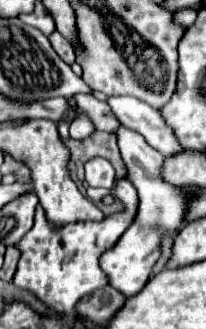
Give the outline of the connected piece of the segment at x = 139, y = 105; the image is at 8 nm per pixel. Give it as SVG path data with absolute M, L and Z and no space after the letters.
M110 96L108 104L122 126L140 132L146 142L166 158L184 152L184 148L178 144L178 138L174 136L174 130L166 124L160 110L154 110L146 102L132 96Z

